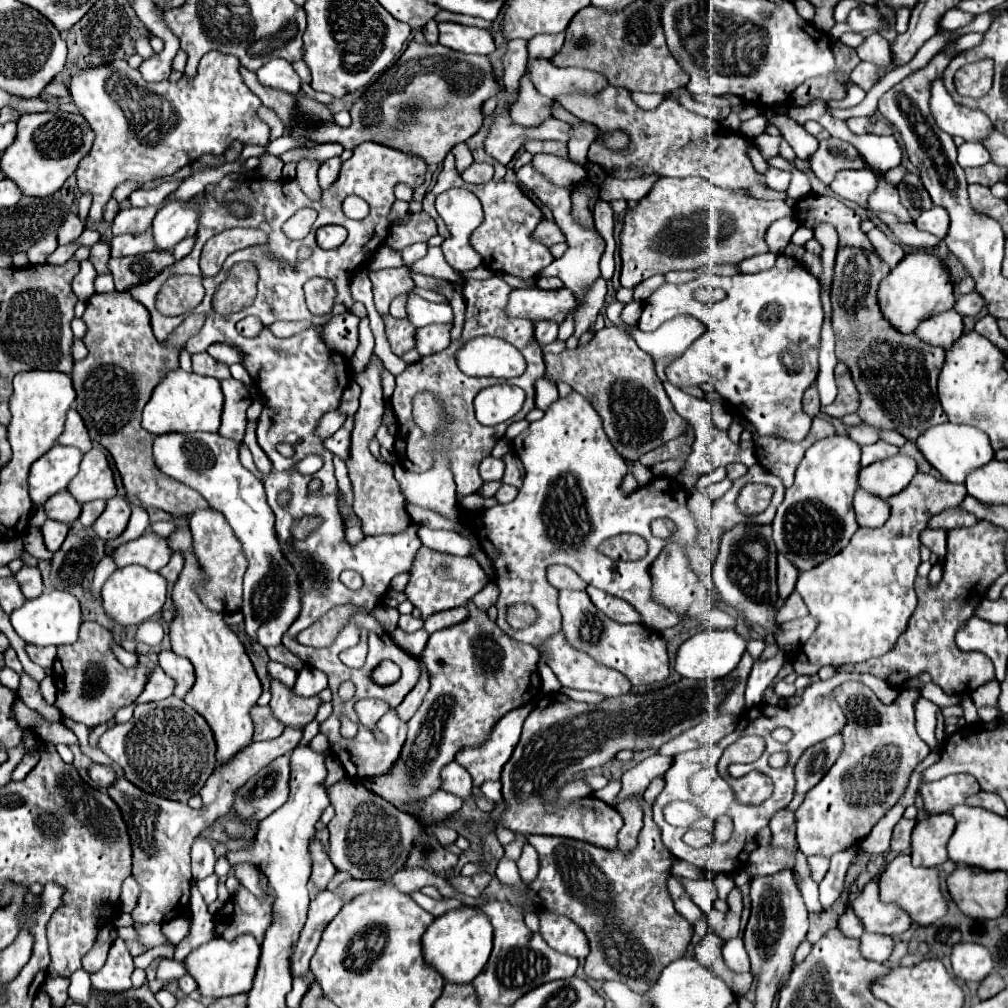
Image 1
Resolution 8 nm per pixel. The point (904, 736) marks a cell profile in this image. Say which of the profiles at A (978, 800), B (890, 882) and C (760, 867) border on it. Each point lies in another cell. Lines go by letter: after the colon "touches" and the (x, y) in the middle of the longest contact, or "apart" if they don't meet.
A: apart
B: apart
C: touches (795, 830)

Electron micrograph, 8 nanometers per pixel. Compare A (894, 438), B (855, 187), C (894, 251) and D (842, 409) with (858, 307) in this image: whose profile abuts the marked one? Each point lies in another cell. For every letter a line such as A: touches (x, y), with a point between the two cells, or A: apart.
A: touches (895, 430)
B: touches (843, 200)
C: touches (876, 252)
D: touches (853, 381)

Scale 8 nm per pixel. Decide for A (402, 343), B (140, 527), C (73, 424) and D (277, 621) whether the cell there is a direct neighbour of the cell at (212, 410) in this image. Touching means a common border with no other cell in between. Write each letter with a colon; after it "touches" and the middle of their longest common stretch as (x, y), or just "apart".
A: apart
B: apart
C: apart
D: touches (186, 434)

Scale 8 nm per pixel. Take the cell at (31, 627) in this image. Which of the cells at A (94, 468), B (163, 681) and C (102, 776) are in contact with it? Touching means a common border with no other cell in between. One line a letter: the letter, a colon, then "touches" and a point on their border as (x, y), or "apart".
A: apart
B: apart
C: apart

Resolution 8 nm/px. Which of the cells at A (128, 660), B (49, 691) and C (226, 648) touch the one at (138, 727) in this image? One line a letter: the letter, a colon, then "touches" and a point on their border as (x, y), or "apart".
A: apart
B: apart
C: touches (208, 726)

